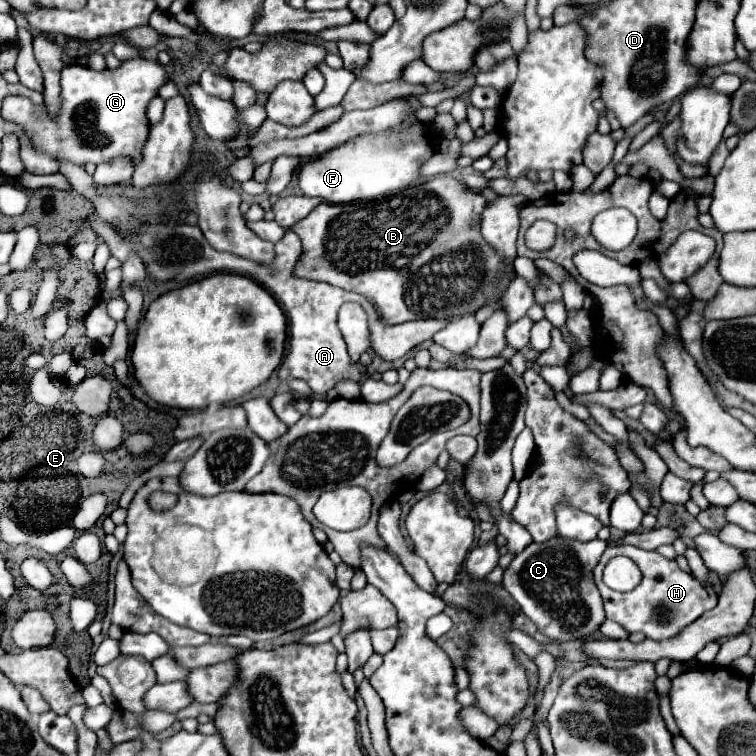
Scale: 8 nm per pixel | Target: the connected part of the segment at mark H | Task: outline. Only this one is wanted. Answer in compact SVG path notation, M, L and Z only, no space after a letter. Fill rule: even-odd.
M609 546L603 552L597 568L593 570L593 576L595 576L595 584L603 598L605 616L609 620L615 620L617 624L621 624L629 634L643 632L651 640L667 640L667 638L679 634L685 626L695 622L703 612L715 608L715 604L717 604L717 594L711 586L707 586L707 584L699 582L695 576L683 572L675 560L667 560L659 552L641 550L637 546ZM619 554L631 558L643 574L641 584L631 592L611 590L603 582L603 566L613 556L619 556ZM595 572L597 572L597 576L595 576Z

